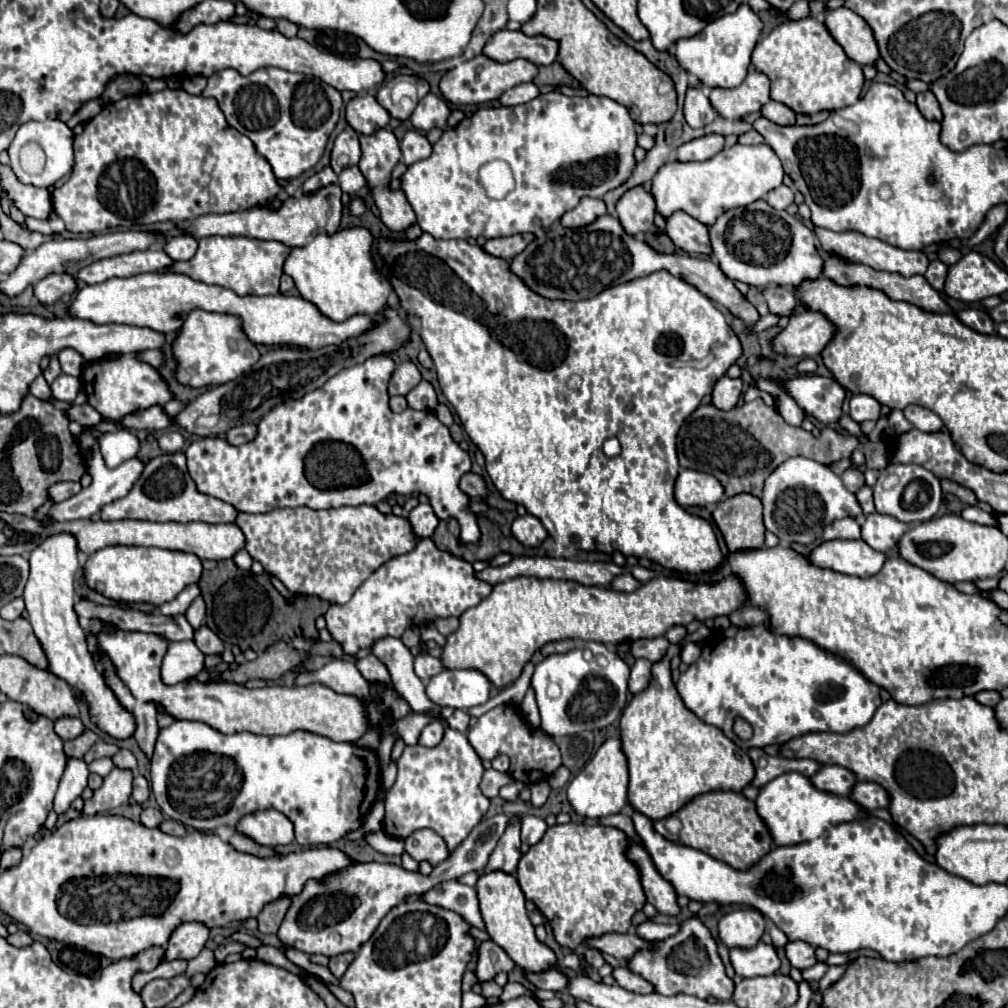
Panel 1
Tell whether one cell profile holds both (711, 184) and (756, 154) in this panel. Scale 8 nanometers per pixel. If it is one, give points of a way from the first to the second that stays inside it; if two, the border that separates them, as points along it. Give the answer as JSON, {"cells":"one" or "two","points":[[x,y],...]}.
{"cells":"one","points":[[730,163]]}

